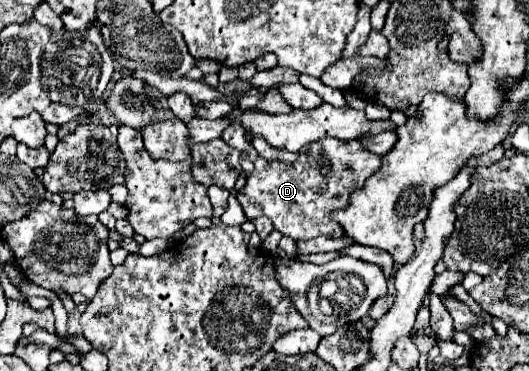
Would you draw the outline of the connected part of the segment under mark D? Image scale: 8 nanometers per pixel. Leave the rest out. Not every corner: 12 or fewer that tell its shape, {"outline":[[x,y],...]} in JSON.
{"outline":[[317,140],[293,164],[259,158],[237,196],[293,240],[343,236],[347,204],[381,156]]}

